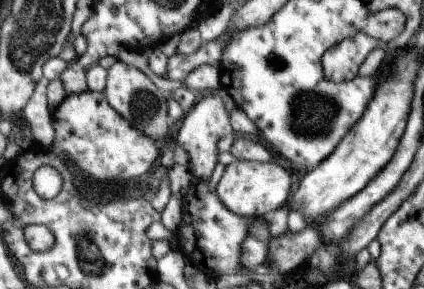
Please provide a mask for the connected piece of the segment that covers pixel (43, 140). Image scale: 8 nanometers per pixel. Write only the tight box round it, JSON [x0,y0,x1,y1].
[20,77,55,149]

